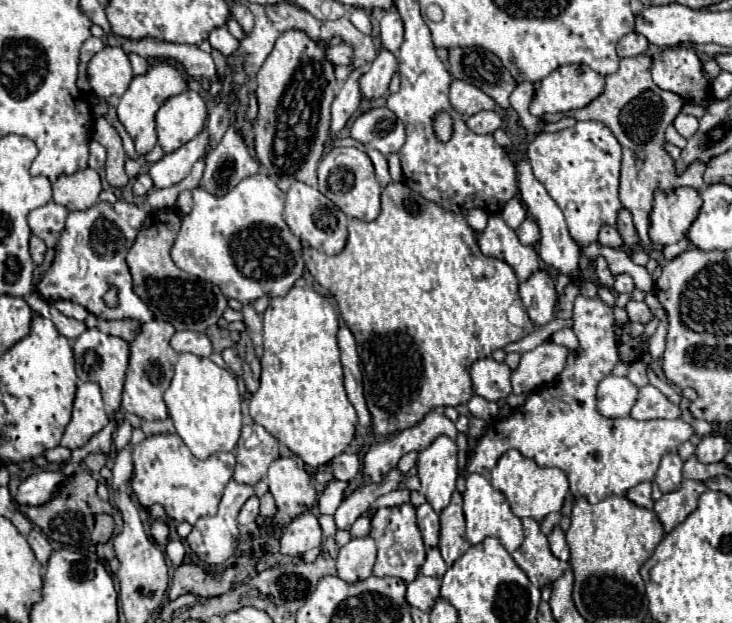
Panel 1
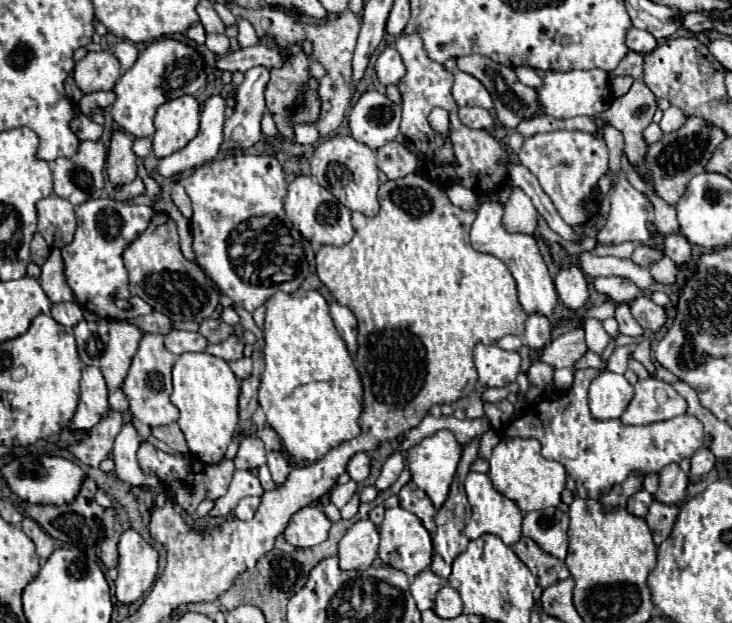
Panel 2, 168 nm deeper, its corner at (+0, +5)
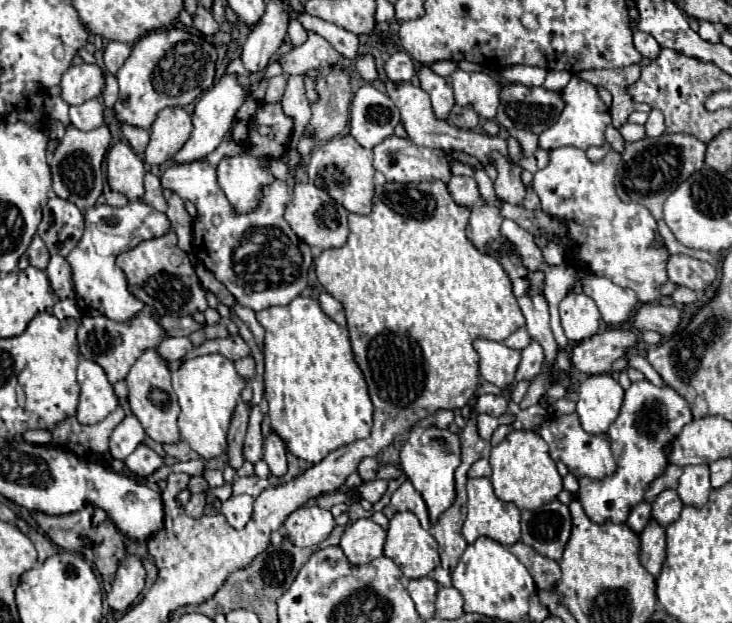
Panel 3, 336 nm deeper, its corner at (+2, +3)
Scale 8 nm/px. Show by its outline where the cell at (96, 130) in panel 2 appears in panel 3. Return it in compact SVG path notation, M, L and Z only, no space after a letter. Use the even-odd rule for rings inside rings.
M47 96L45 98L45 116L47 118L61 120L65 126L69 126L69 114L67 114L67 110L69 110L67 102L63 102L59 96Z

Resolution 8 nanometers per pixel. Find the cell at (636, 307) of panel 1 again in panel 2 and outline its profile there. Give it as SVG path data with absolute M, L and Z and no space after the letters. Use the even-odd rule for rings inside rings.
M645 294L631 300L629 306L631 306L633 318L645 328L645 332L657 332L665 324L665 310L661 306L657 306Z

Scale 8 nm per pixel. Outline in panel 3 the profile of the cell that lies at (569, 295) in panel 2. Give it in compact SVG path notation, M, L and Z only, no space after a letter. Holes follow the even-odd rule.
M569 292L559 304L559 314L563 332L571 344L583 342L599 330L599 310L585 294Z

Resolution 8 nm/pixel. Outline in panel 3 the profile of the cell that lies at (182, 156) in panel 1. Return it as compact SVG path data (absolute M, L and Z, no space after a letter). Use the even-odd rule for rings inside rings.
M225 74L217 84L213 84L209 90L205 90L205 94L195 104L195 110L191 116L193 132L191 132L189 140L185 142L185 146L175 154L173 160L177 164L183 164L183 162L193 162L193 160L203 160L207 154L211 154L221 144L223 136L235 124L237 112L239 112L243 100L245 100L245 92L243 92L241 84L237 82L237 74Z

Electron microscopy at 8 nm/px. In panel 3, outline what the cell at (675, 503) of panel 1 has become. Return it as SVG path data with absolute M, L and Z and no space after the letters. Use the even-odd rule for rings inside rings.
M651 520L647 528L641 532L639 542L641 542L639 550L641 564L653 578L657 578L665 558L665 530L655 520Z

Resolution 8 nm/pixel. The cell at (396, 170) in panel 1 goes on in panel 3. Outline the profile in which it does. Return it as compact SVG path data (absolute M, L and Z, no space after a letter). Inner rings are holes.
M395 134L389 136L389 138L385 138L379 146L375 146L373 154L375 154L373 156L373 166L375 166L375 170L383 172L383 176L387 178L387 182L435 182L435 180L447 182L451 178L451 170L449 170L449 162L451 160L467 164L473 170L483 169L492 181L495 181L498 174L493 165L484 166L477 158L471 158L469 154L463 154L459 150L423 148L423 146L415 146L411 140L399 138Z

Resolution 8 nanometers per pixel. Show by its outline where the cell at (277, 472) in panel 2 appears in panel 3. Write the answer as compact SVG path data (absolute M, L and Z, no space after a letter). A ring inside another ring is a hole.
M271 432L265 438L263 460L269 464L273 476L283 476L287 472L287 444L279 438L279 434Z

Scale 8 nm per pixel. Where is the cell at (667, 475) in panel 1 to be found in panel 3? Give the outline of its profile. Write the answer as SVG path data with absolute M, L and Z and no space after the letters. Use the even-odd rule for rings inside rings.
M665 490L665 492L661 492L661 494L655 498L651 518L653 518L659 526L667 528L671 522L675 522L675 518L679 518L681 508L683 508L683 504L681 504L677 492L675 492L675 490Z

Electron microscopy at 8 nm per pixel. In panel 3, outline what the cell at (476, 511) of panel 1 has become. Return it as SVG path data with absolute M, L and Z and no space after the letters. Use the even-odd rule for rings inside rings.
M469 478L467 494L469 494L467 518L463 522L463 536L465 536L467 544L473 544L479 536L487 536L487 538L501 542L503 546L511 546L521 538L521 526L519 526L521 512L519 512L519 508L511 502L499 500L493 492L489 478Z

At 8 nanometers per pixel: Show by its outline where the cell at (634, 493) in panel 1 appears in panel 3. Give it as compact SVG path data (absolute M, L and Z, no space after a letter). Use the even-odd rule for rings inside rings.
M641 502L637 504L631 514L629 514L629 520L627 520L627 526L635 532L635 534L641 534L643 528L651 522L651 504L649 502Z

